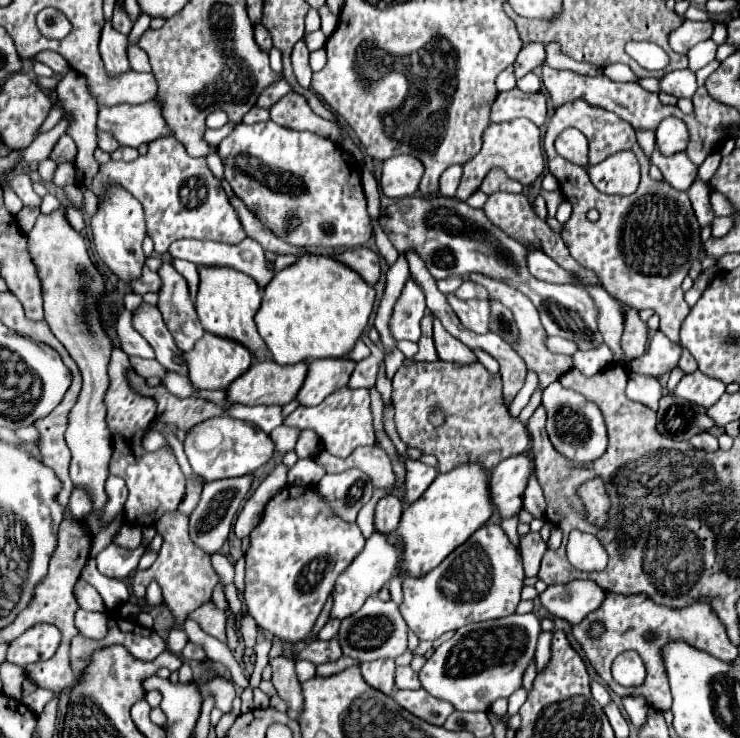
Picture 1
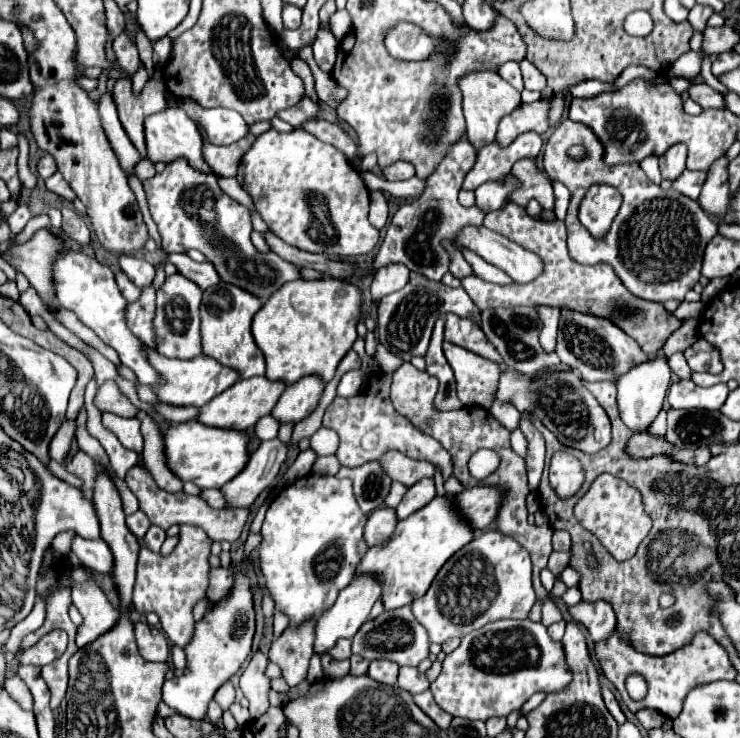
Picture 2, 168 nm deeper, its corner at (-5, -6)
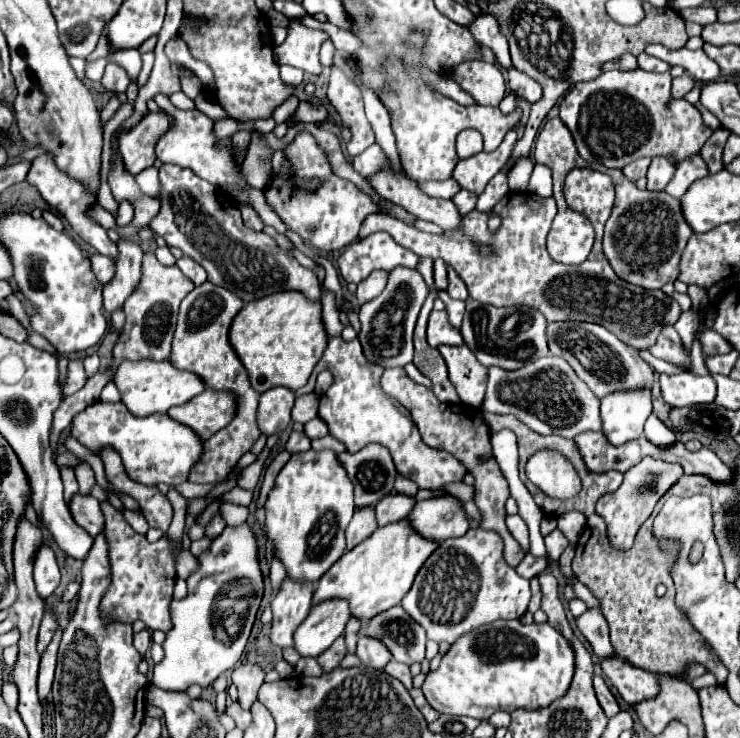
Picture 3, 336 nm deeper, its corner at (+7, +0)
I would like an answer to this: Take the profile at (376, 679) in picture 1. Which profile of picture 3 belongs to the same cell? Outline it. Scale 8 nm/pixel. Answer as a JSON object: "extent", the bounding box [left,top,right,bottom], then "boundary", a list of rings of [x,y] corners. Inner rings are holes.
{"extent":[356,636,392,670],"boundary":[[[370,636],[358,638],[356,656],[362,660],[364,666],[370,666],[374,670],[382,670],[392,660],[392,654],[388,652],[388,648],[384,648],[384,644],[380,644],[380,640],[370,638]]]}

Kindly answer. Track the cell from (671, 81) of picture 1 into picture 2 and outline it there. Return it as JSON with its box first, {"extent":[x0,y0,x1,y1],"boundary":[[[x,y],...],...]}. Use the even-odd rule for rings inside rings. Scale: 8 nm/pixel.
{"extent":[688,82,724,108],"boundary":[[[698,82],[692,84],[688,88],[688,94],[694,102],[698,102],[702,108],[724,108],[724,100],[722,94],[718,94],[716,90],[712,90],[706,82]]]}

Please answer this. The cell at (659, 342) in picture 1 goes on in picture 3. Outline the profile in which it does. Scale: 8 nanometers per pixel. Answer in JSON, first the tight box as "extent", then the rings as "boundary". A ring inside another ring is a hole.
{"extent":[602,392,652,446],"boundary":[[[614,392],[602,398],[602,432],[612,446],[622,446],[642,436],[644,422],[652,412],[650,392]]]}

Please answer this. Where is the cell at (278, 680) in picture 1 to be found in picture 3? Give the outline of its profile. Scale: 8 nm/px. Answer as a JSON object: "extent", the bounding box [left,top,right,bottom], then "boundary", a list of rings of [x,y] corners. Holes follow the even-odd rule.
{"extent":[270,578,312,646],"boundary":[[[284,578],[282,586],[274,594],[274,600],[270,604],[274,620],[272,620],[272,632],[270,640],[276,646],[294,646],[294,630],[304,622],[304,618],[310,612],[312,606],[312,584],[292,584],[292,580]]]}

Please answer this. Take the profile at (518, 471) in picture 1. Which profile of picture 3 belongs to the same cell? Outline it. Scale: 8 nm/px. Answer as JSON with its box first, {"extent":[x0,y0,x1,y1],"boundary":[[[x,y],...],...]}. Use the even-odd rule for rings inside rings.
{"extent":[406,496,468,542],"boundary":[[[454,496],[416,502],[406,520],[416,532],[420,532],[420,536],[436,542],[460,538],[468,532],[468,520],[462,510],[462,502]]]}

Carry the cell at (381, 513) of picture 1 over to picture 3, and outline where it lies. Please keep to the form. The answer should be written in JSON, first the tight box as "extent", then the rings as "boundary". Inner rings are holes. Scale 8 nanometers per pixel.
{"extent":[346,508,376,550],"boundary":[[[360,508],[354,512],[352,522],[346,528],[346,544],[348,550],[352,550],[356,544],[366,540],[374,530],[376,530],[376,518],[374,518],[374,508]]]}

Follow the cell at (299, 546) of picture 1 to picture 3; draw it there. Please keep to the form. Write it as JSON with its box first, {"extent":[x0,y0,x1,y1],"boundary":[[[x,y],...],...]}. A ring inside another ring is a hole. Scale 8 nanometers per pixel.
{"extent":[266,448,354,582],"boundary":[[[330,448],[326,450],[306,450],[292,454],[286,466],[276,478],[276,486],[266,502],[266,528],[270,542],[278,548],[278,556],[286,566],[286,576],[296,582],[318,582],[320,576],[346,552],[344,530],[354,514],[354,488],[352,480],[344,472],[338,454]]]}

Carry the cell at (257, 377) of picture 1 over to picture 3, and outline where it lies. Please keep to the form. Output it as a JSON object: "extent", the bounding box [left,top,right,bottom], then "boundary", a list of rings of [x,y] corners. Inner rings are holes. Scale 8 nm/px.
{"extent":[168,390,236,440],"boundary":[[[204,390],[194,396],[184,406],[176,406],[168,410],[168,416],[190,430],[194,430],[202,440],[222,430],[232,416],[236,414],[236,398],[228,392]]]}

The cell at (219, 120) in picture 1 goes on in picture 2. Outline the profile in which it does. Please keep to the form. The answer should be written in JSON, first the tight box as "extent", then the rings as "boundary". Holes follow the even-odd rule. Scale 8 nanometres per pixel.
{"extent":[182,100,248,146],"boundary":[[[184,100],[182,108],[192,120],[200,122],[200,126],[206,130],[206,136],[212,144],[218,144],[218,146],[232,144],[248,134],[248,124],[240,114],[232,110],[226,110],[226,108],[204,110],[192,100]]]}

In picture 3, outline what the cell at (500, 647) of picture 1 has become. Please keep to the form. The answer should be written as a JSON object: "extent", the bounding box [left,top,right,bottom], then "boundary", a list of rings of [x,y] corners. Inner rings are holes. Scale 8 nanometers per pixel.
{"extent":[422,620,576,720],"boundary":[[[496,620],[492,624],[476,628],[470,634],[464,634],[442,656],[440,668],[426,676],[422,684],[422,692],[428,704],[440,714],[486,720],[498,710],[510,714],[516,708],[524,708],[524,710],[546,708],[546,704],[552,704],[552,700],[558,700],[560,696],[564,696],[564,692],[568,692],[574,670],[576,670],[576,654],[572,652],[572,644],[568,644],[568,640],[564,640],[564,636],[548,622],[528,626],[522,624],[520,620]]]}

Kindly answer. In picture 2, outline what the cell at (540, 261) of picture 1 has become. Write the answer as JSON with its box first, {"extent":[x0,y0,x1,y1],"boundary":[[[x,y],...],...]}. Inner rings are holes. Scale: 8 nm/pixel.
{"extent":[458,226,544,284],"boundary":[[[468,226],[460,232],[458,240],[466,248],[482,256],[486,262],[504,270],[518,284],[528,284],[536,280],[540,276],[540,270],[544,270],[544,262],[540,262],[540,256],[484,226]]]}

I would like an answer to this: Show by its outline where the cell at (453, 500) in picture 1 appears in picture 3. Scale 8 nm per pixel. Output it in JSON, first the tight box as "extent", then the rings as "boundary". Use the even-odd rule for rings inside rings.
{"extent":[312,520,438,622],"boundary":[[[400,520],[384,528],[378,528],[370,538],[366,538],[356,548],[346,552],[322,576],[320,584],[314,590],[312,602],[320,604],[324,600],[344,598],[350,604],[350,616],[368,622],[372,620],[372,616],[378,616],[380,612],[386,612],[388,608],[400,604],[400,600],[410,590],[420,566],[436,550],[436,546],[438,546],[436,542],[416,534],[410,528],[408,520]]]}

